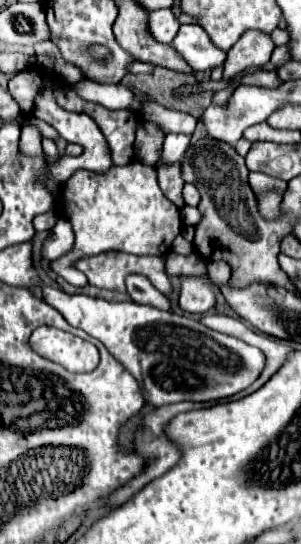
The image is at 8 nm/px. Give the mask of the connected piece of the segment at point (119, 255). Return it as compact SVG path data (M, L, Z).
M102 252L96 256L86 256L74 262L74 268L88 276L88 282L98 288L126 292L126 276L142 274L154 288L162 294L172 292L172 282L166 274L164 258L160 256L136 256L126 252Z

